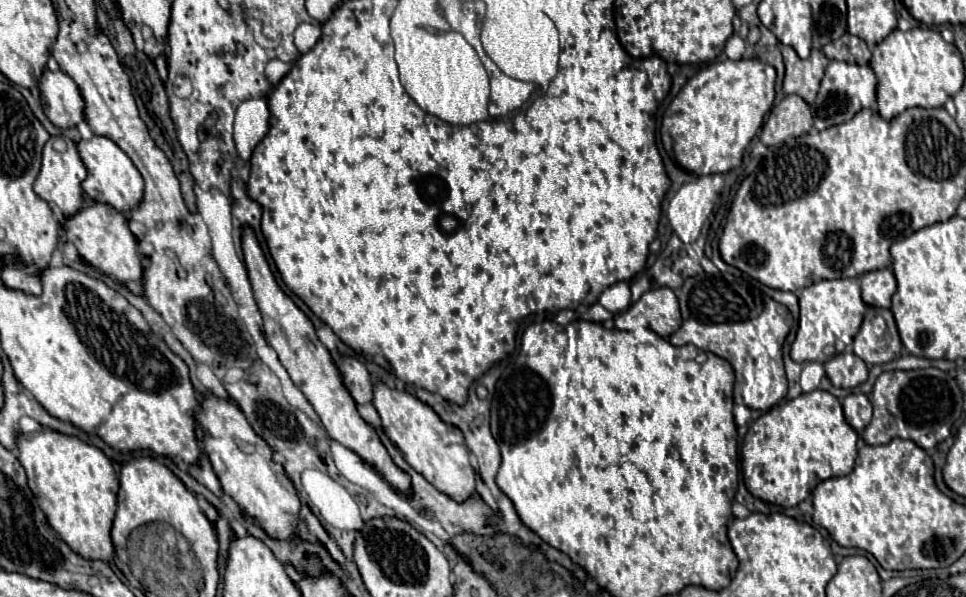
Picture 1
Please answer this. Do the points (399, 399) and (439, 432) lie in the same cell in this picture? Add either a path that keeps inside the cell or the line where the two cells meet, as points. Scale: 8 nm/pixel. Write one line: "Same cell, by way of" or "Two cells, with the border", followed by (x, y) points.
Same cell, by way of (421, 413)

